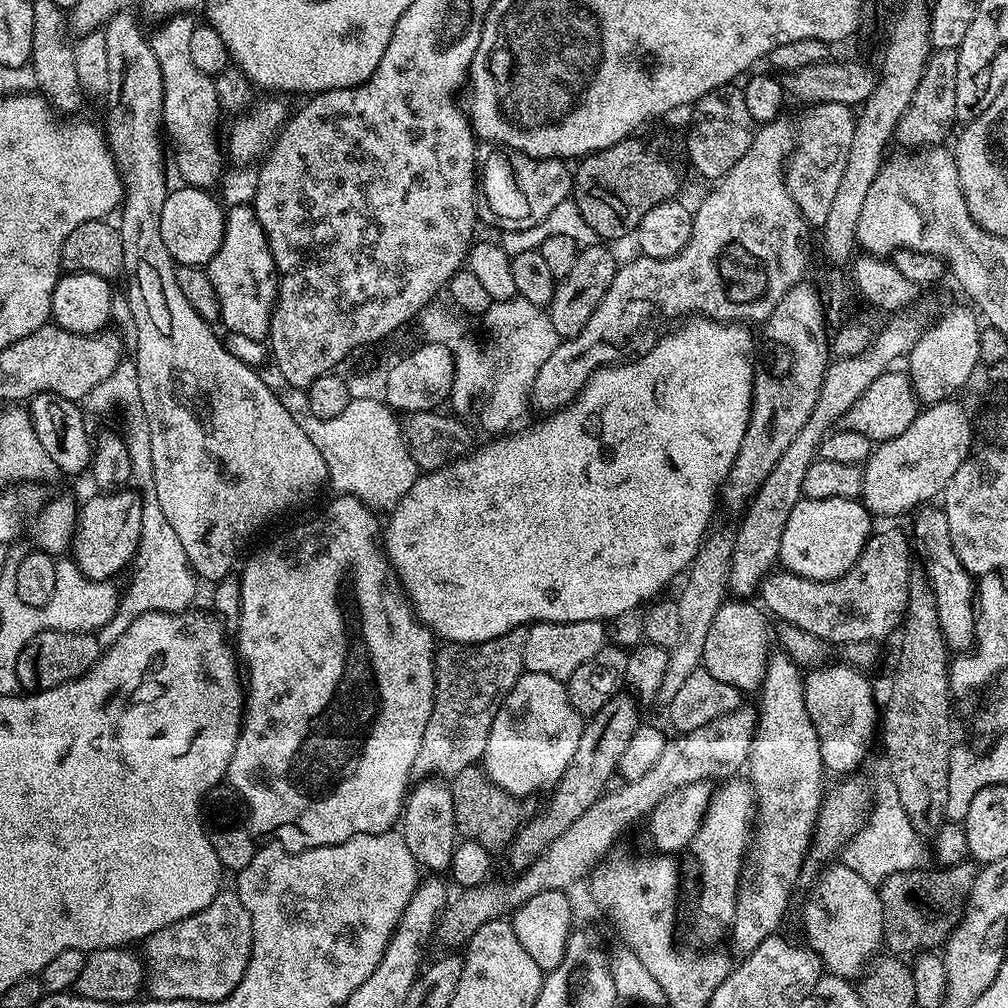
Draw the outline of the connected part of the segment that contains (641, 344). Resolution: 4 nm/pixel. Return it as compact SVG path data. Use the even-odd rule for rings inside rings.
M777 118L759 125L750 142L750 150L746 150L746 154L734 162L732 169L723 178L715 181L713 188L716 189L700 205L695 205L692 237L677 256L650 258L637 255L636 260L629 264L621 263L617 267L602 302L594 314L590 314L590 322L586 322L577 336L561 339L554 354L538 370L532 387L532 404L540 414L551 414L568 407L600 368L647 349L650 344L648 331L659 320L679 321L695 314L722 324L760 326L767 322L778 302L782 302L792 286L805 279L804 271L808 268L808 252L804 249L806 225L794 198L790 198L788 188L784 185L786 161L796 147L796 128L793 121L791 124L784 119Z

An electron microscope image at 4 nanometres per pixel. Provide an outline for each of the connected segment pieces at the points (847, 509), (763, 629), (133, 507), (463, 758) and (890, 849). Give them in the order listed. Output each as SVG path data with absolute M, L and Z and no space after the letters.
M801 499L790 511L786 528L782 530L779 563L783 571L793 572L811 580L833 580L858 562L868 537L873 535L873 517L859 499Z
M732 598L721 606L718 614L714 614L714 622L710 622L710 631L706 634L702 661L703 668L710 674L714 674L718 682L726 682L740 689L744 694L755 693L760 688L770 655L770 648L768 648L769 617L755 603L753 604L747 599Z
M135 490L96 495L100 496L90 497L79 509L70 556L77 570L87 579L111 581L131 565L138 550L142 530L142 498Z
M517 630L514 632L507 632L498 638L490 638L481 644L453 644L451 642L445 643L443 647L437 651L434 659L436 662L436 701L432 707L432 714L430 722L426 726L426 734L422 734L422 750L418 750L418 758L414 760L412 767L412 780L419 782L429 778L451 778L458 774L458 770L466 770L466 766L483 761L484 751L486 750L486 742L490 738L490 726L494 722L494 718L498 714L498 710L504 707L504 699L506 694L510 694L510 690L514 690L514 686L518 682L518 678L523 676L526 669L524 666L524 651L526 650L526 638L523 631Z
M884 782L875 785L872 811L869 812L864 827L860 828L856 837L844 847L842 863L854 870L854 874L862 874L866 882L879 886L894 874L911 872L921 867L920 843L922 837L910 822L902 806L902 798L898 798L898 790L892 783Z

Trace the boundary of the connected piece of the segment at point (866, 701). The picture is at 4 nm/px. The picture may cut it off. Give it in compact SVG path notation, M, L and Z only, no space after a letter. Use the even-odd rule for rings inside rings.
M851 663L816 666L803 677L806 711L817 731L818 745L821 747L822 762L829 773L852 774L856 767L868 756L872 739L878 736L878 704L872 693L872 684L864 677L865 673Z

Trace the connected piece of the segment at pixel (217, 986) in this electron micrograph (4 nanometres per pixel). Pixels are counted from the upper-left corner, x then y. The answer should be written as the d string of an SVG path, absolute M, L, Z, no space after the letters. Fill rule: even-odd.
M221 890L198 914L190 914L143 941L146 992L154 1000L224 1000L242 982L252 953L252 923L232 890Z

